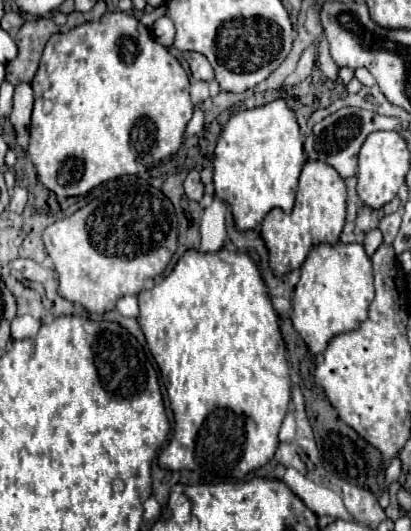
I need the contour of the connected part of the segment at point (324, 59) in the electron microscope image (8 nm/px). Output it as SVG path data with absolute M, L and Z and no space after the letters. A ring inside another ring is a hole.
M325 39L319 41L319 59L317 59L317 65L319 65L319 69L321 69L321 73L323 73L325 77L329 77L331 81L337 79L337 69L339 69L339 67L337 67L335 61L331 59L331 55L329 55L329 45L327 45Z

